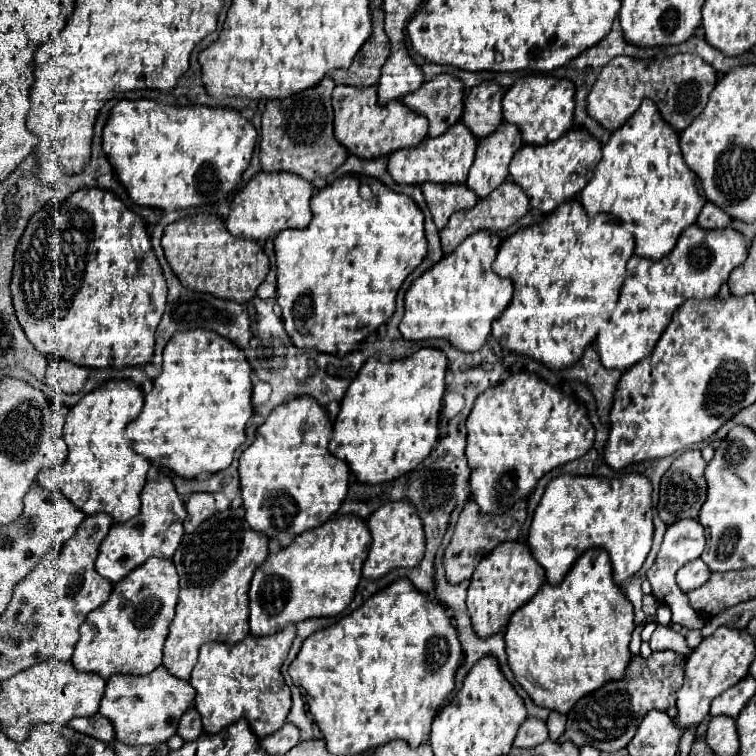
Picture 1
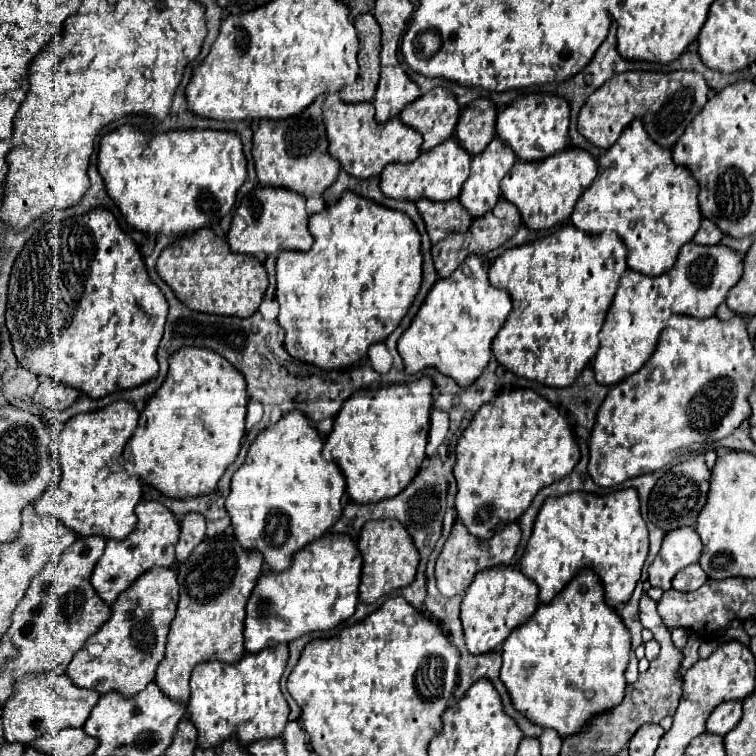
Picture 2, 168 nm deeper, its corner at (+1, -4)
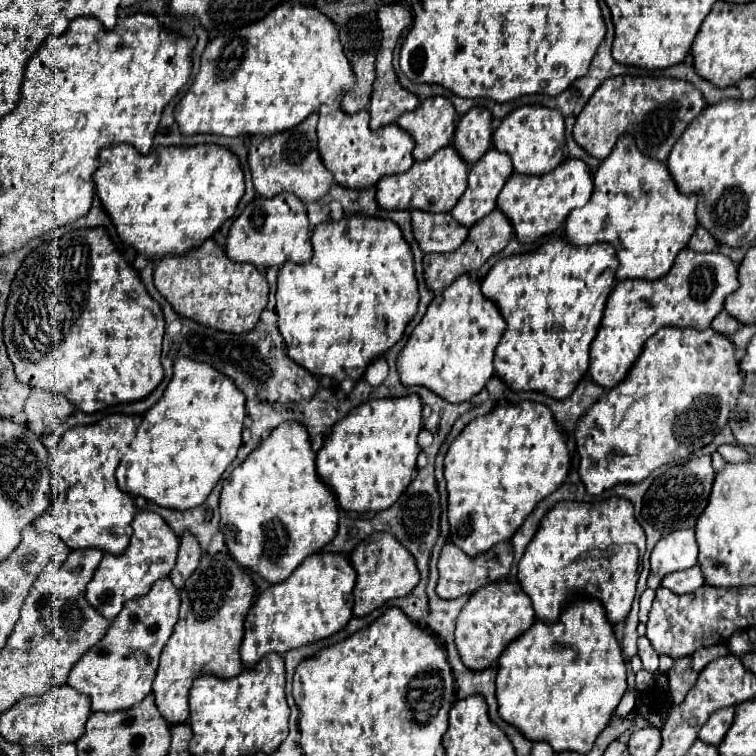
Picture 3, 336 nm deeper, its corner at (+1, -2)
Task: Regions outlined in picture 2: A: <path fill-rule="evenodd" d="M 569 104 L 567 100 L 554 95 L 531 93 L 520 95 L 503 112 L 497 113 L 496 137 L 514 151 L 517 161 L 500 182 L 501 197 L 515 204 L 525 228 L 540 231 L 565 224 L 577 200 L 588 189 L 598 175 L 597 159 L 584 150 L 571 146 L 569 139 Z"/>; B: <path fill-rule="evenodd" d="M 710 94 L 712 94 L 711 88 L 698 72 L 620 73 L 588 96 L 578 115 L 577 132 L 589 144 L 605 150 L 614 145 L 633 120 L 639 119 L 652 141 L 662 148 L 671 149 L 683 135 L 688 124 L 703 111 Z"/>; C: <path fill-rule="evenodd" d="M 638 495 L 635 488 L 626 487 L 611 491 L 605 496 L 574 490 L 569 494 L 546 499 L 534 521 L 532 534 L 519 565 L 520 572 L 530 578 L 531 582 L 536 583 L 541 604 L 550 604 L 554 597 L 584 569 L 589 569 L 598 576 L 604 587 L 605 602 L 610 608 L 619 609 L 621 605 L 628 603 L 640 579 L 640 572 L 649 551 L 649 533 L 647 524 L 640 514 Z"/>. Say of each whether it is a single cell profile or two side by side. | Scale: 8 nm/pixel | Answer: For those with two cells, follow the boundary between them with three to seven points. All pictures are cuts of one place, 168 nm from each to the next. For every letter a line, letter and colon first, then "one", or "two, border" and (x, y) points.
A: two, border (568, 144), (561, 151), (538, 162), (517, 160)
B: one
C: one

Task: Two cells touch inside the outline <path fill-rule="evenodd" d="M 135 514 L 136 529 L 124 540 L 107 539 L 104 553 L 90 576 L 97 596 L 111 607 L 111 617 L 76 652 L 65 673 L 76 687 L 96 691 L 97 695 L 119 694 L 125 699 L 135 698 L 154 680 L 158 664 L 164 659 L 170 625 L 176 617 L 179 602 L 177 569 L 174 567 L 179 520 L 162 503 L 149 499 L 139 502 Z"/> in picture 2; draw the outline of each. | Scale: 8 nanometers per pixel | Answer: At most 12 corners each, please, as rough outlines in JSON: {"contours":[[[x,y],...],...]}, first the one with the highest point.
{"contours":[[[142,499],[136,529],[107,539],[90,582],[115,604],[139,576],[175,566],[179,520]],[[176,567],[139,576],[66,667],[76,687],[135,698],[176,617]]]}

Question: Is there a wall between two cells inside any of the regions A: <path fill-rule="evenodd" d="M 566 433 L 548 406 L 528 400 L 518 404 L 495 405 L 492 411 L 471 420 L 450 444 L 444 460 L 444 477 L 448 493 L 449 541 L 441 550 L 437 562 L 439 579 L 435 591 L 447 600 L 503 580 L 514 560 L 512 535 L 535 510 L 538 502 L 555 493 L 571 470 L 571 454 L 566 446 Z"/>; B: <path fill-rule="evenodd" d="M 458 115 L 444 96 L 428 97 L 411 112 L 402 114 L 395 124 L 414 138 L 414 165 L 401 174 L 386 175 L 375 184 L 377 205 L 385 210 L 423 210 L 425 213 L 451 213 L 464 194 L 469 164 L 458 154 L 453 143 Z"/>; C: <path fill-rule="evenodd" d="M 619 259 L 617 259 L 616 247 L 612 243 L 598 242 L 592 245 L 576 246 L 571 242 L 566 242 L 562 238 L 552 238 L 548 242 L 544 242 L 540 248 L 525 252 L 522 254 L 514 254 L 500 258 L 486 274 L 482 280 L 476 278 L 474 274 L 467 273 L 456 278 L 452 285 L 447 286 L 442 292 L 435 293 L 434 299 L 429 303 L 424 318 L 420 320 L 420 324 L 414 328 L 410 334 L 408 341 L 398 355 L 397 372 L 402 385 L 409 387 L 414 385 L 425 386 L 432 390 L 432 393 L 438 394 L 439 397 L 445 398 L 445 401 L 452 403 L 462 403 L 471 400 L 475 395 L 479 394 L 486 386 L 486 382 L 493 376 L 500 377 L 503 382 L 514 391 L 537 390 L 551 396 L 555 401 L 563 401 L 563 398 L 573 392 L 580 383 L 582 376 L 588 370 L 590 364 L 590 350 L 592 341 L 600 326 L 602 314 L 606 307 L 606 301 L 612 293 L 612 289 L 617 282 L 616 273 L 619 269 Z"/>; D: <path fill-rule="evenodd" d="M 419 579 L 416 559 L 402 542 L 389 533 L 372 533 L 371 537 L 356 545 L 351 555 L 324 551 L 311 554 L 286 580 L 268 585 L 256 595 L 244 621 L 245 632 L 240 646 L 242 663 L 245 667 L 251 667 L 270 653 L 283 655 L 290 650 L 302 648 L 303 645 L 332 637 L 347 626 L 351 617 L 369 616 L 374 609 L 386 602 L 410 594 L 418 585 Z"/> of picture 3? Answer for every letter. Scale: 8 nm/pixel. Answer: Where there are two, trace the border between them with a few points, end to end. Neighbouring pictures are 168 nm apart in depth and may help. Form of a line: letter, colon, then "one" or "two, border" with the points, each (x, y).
A: two, border (449, 541), (451, 540), (470, 556), (485, 552), (502, 540), (510, 541)
B: two, border (451, 144), (444, 145), (426, 159), (415, 161)
C: two, border (481, 280), (481, 291), (495, 303), (504, 321), (504, 330), (492, 358), (495, 374)
D: two, border (349, 555), (348, 559), (356, 573), (355, 584), (351, 592), (353, 615)

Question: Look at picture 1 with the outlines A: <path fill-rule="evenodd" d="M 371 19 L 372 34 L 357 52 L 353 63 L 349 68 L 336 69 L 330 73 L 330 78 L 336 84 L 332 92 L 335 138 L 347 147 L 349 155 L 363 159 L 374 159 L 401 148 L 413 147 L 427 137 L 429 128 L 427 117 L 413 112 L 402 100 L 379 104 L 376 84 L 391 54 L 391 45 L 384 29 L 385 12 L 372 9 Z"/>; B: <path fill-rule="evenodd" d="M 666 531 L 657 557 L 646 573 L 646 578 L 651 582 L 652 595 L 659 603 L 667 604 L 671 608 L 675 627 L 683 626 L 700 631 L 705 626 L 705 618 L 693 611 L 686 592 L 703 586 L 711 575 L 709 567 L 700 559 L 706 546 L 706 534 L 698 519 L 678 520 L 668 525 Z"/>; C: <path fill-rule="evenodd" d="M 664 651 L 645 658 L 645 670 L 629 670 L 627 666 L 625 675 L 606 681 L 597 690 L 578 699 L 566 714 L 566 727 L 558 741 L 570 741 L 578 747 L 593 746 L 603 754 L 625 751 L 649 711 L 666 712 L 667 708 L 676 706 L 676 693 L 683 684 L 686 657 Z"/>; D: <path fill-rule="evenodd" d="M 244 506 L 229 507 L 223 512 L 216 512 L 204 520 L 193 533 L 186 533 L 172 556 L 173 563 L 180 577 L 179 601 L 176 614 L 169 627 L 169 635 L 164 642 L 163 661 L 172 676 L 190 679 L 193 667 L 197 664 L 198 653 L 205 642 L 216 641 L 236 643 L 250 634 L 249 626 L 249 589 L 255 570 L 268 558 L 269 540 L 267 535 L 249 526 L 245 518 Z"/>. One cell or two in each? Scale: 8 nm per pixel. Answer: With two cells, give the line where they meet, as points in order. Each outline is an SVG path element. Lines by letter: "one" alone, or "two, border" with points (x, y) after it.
A: two, border (336, 85), (345, 83), (358, 86), (373, 85), (375, 87)
B: two, border (699, 559), (692, 559), (685, 563), (675, 573), (676, 584), (685, 593)
C: one
D: one

